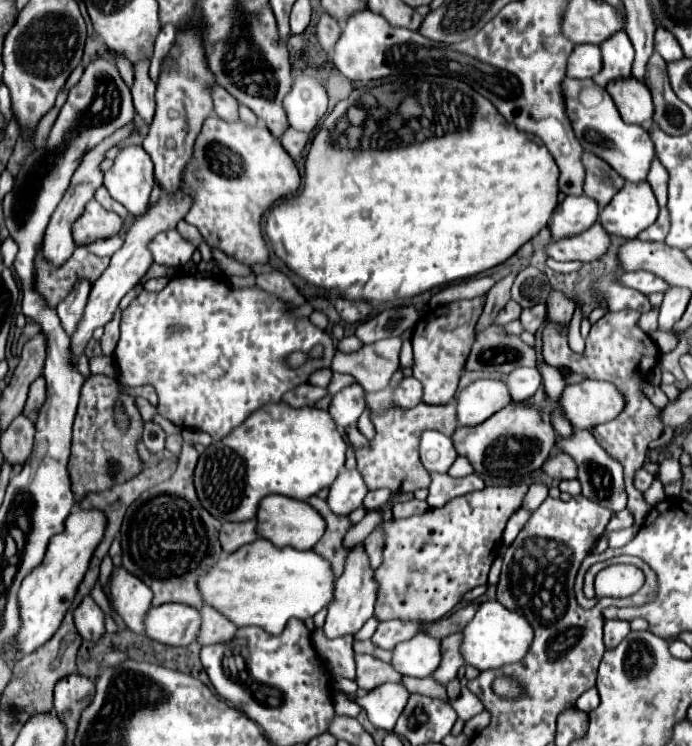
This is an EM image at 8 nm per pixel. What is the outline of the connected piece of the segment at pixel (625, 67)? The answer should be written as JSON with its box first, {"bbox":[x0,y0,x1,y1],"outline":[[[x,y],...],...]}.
{"bbox":[593,31,633,87],"outline":[[[621,31],[621,35],[613,35],[613,39],[599,47],[603,51],[603,69],[593,77],[593,81],[607,87],[611,81],[627,79],[633,63],[633,45],[629,43],[629,37]]]}

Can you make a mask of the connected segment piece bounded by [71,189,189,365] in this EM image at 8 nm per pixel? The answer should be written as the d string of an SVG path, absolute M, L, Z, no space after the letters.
M179 189L177 195L173 195L173 199L161 197L159 203L157 203L153 209L149 209L149 213L143 215L139 221L135 221L133 227L127 231L127 237L125 237L123 247L111 257L109 267L107 267L107 269L103 271L103 275L93 283L91 293L89 293L89 301L87 301L87 307L85 307L85 313L83 313L81 321L77 323L75 333L71 335L71 363L73 363L73 365L77 365L79 355L85 351L89 339L93 337L93 331L95 331L97 327L105 327L105 325L113 319L113 315L115 315L115 311L117 311L117 307L119 307L119 301L121 301L121 299L125 297L125 293L131 291L131 289L137 285L137 281L147 273L149 265L153 263L153 257L149 255L149 249L147 249L149 239L153 239L153 235L157 235L157 233L161 233L161 231L165 231L165 229L175 229L177 221L181 221L181 219L185 217L185 211L187 211L187 209L189 209L189 199L185 199L185 197L181 195L181 189Z

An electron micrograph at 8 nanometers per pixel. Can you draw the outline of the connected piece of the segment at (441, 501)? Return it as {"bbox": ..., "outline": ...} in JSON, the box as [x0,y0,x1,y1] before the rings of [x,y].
{"bbox":[427,473,485,507],"outline":[[[429,473],[429,477],[431,477],[431,483],[427,487],[429,507],[443,507],[455,497],[461,497],[461,495],[467,495],[471,491],[479,491],[485,487],[477,473],[471,473],[461,479],[453,479],[445,473]]]}

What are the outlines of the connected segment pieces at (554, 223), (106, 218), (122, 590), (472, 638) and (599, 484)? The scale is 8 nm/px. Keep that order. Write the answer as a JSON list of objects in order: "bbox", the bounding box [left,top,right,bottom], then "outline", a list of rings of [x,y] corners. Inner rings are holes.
[{"bbox":[551,195,599,239],"outline":[[[569,195],[555,209],[551,217],[551,235],[553,239],[563,239],[567,235],[577,235],[587,231],[599,217],[599,203],[587,195]]]},{"bbox":[73,199,123,243],"outline":[[[95,199],[85,205],[85,211],[73,223],[75,243],[91,243],[93,239],[105,239],[119,233],[123,227],[121,217],[115,211],[103,209]]]},{"bbox":[111,567,153,633],"outline":[[[115,567],[111,575],[111,593],[113,605],[125,625],[133,633],[145,631],[145,615],[151,609],[153,593],[151,589],[137,579],[135,575],[127,573],[123,567]]]},{"bbox":[459,601,533,671],"outline":[[[487,601],[479,605],[475,617],[465,625],[461,635],[463,639],[459,651],[465,659],[465,665],[485,671],[485,669],[497,669],[503,667],[505,663],[523,659],[533,639],[533,629],[523,615],[505,609],[499,601]]]},{"bbox":[557,431,627,511],"outline":[[[575,431],[575,435],[571,439],[559,441],[557,445],[577,461],[577,465],[579,465],[577,479],[581,481],[583,495],[585,497],[593,499],[595,503],[599,503],[603,507],[609,507],[611,511],[621,511],[621,509],[627,507],[627,493],[625,493],[625,485],[623,485],[623,469],[621,469],[621,463],[617,459],[613,459],[597,443],[597,439],[589,431]]]}]

